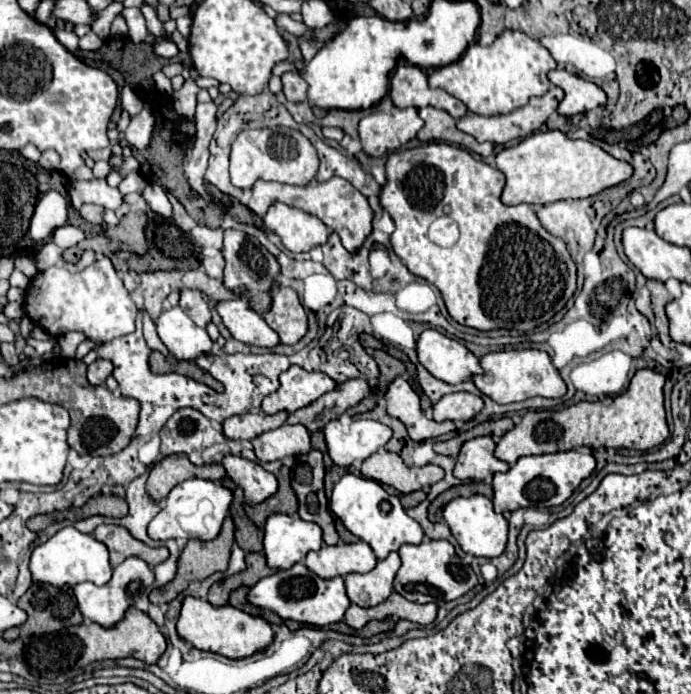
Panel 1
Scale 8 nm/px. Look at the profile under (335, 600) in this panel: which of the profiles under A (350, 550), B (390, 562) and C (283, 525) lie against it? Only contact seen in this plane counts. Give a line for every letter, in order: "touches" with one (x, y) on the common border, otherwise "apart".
A: touches (317, 574)
B: touches (345, 591)
C: touches (292, 566)

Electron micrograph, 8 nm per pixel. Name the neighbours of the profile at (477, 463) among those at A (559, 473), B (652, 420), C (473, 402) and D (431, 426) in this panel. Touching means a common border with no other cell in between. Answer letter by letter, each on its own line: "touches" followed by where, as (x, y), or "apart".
A: touches (498, 472)
B: touches (499, 458)
C: apart
D: apart

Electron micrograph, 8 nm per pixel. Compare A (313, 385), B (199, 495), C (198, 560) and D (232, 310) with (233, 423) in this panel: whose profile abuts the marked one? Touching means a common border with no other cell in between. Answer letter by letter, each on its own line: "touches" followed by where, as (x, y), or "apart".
A: touches (275, 413)
B: apart
C: apart
D: apart

